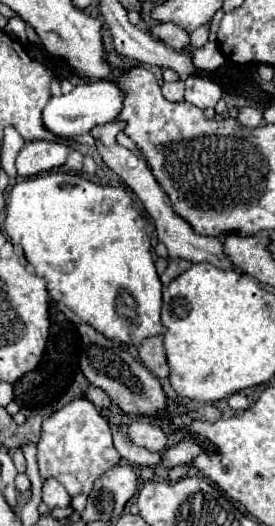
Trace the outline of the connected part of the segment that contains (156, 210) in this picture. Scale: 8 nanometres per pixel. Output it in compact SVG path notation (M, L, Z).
M124 121L108 123L106 127L94 127L92 135L94 135L94 139L96 139L98 143L102 143L102 145L96 145L96 147L98 147L102 159L106 161L106 165L108 165L110 169L114 169L114 171L126 181L126 185L136 193L136 197L142 201L144 209L146 209L148 215L154 219L154 225L156 225L156 231L158 231L158 239L168 247L170 257L180 257L180 259L186 259L186 261L190 261L190 263L208 261L208 263L212 263L212 265L216 265L216 267L220 267L220 269L230 269L232 263L230 263L230 259L224 257L222 239L220 239L220 237L208 237L208 235L196 233L186 219L182 219L180 215L176 215L174 209L172 209L172 205L170 205L170 201L168 201L168 197L166 197L166 193L162 191L162 187L158 185L156 177L154 177L152 171L150 171L150 167L146 165L144 157L138 155L138 153L134 153L134 151L130 151L130 149L126 149L126 147L120 147L120 145L116 143L116 135L118 135L120 131L124 131L124 127L126 127Z

